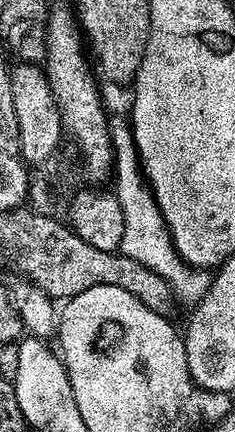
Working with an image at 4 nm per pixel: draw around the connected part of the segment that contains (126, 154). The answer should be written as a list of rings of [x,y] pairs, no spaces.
[[[103,81],[100,86],[100,98],[107,113],[107,130],[112,157],[112,191],[118,199],[122,211],[122,240],[118,251],[124,257],[132,258],[158,274],[173,292],[173,297],[191,310],[200,304],[202,298],[212,285],[213,273],[209,269],[191,269],[184,263],[172,244],[160,208],[152,196],[143,171],[139,165],[139,156],[133,138],[131,115],[133,106],[132,91],[127,85]]]

